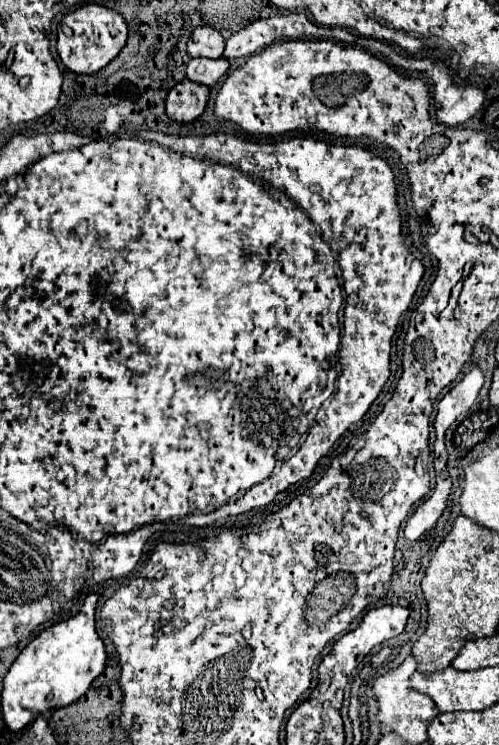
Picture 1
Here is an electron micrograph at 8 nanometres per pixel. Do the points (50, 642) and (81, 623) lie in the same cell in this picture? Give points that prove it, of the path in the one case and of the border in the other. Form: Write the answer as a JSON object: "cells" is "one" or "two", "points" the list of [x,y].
{"cells":"one","points":[[54,643]]}

